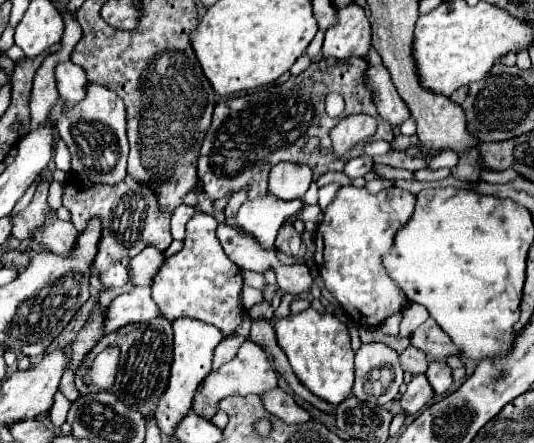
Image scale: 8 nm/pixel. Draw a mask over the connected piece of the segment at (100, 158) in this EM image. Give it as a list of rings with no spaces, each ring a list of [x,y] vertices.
[[[89,83],[87,97],[73,105],[71,109],[63,109],[63,101],[57,101],[49,111],[51,121],[55,121],[55,129],[59,137],[67,143],[71,151],[71,171],[79,177],[89,177],[93,183],[109,183],[115,185],[123,181],[127,175],[127,155],[129,143],[125,135],[125,105],[115,93],[103,89],[101,85]]]

